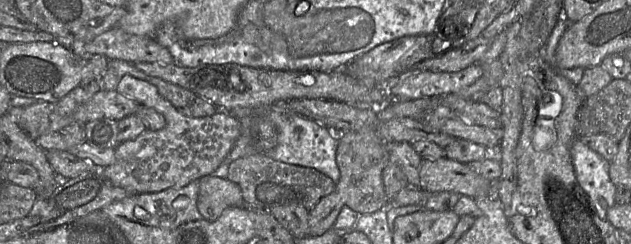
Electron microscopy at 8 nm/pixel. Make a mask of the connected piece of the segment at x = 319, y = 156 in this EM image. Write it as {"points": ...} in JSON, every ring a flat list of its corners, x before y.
{"points":[[273,108,259,110,249,114,267,118,276,126,278,142,276,147,267,153,273,160,304,167,312,167,330,177,335,184,339,181,340,172,336,164,338,136,328,127,312,119,281,112]]}

